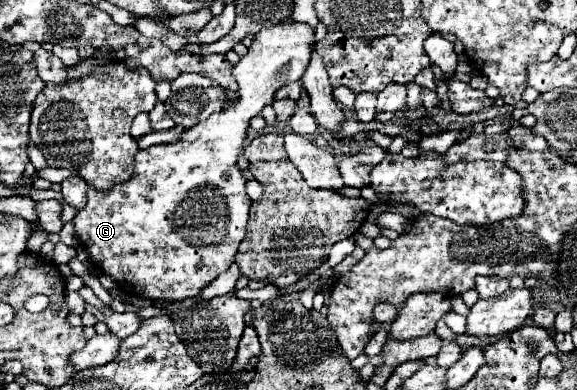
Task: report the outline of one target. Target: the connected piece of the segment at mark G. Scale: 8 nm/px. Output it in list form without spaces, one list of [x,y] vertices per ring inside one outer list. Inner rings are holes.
[[[283,23],[261,29],[255,35],[247,55],[243,55],[241,61],[233,67],[233,75],[239,83],[239,99],[235,103],[227,105],[223,111],[213,113],[207,121],[187,129],[177,143],[141,149],[135,155],[135,171],[129,181],[117,183],[109,191],[99,191],[89,185],[87,205],[77,211],[71,223],[75,225],[75,233],[87,249],[91,263],[97,263],[103,275],[113,277],[121,291],[151,301],[181,301],[199,295],[205,285],[229,269],[237,247],[245,237],[245,225],[251,207],[251,199],[245,193],[245,179],[237,169],[237,157],[243,147],[249,119],[273,101],[273,95],[279,87],[301,79],[305,67],[309,65],[313,43],[315,31],[307,27],[307,23]]]

